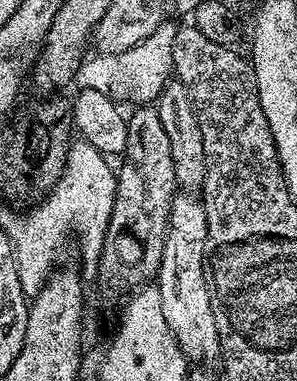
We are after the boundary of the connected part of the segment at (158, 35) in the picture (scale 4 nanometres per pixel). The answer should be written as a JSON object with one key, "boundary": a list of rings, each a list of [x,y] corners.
{"boundary":[[[166,20],[151,36],[148,36],[135,47],[129,48],[123,54],[105,54],[95,56],[91,62],[84,61],[79,67],[77,82],[80,87],[89,90],[100,90],[110,98],[139,98],[135,100],[155,100],[163,91],[163,85],[173,74],[173,44],[175,43],[176,23]]]}

